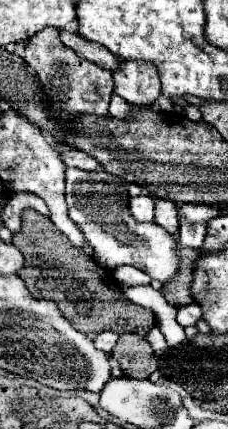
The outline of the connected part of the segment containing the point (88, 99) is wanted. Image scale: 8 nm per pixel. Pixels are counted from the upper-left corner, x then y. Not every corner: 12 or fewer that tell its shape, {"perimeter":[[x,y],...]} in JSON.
{"perimeter":[[59,29],[35,33],[23,59],[49,107],[107,115],[113,73],[79,57]]}

